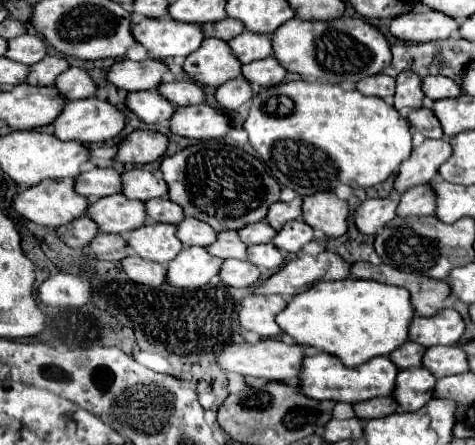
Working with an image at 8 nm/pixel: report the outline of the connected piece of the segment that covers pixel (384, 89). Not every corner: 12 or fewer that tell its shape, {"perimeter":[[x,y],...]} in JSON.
{"perimeter":[[370,75],[356,83],[362,95],[392,97],[394,79]]}

